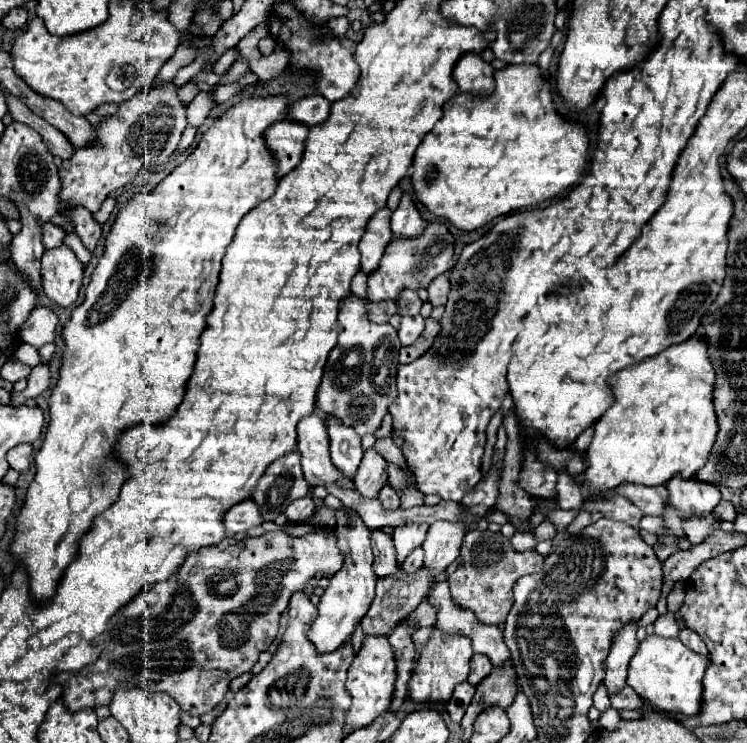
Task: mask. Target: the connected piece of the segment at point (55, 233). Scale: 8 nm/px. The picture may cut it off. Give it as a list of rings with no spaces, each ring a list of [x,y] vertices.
[[[44,224],[42,226],[42,242],[46,248],[56,248],[56,246],[62,246],[62,240],[64,240],[66,232],[54,224]]]

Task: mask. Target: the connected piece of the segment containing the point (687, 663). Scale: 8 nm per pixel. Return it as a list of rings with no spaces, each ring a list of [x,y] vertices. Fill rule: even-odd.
[[[656,634],[646,636],[628,666],[628,686],[648,702],[650,708],[660,712],[680,712],[684,716],[696,716],[702,696],[704,668],[710,664],[708,658],[690,652],[678,638],[660,638]]]

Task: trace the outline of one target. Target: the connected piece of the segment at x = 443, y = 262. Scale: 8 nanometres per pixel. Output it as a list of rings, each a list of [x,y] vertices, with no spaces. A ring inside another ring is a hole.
[[[432,222],[426,226],[424,234],[418,236],[418,240],[398,240],[394,238],[392,244],[388,244],[380,266],[376,272],[368,276],[368,300],[370,302],[382,302],[382,300],[396,300],[402,290],[420,290],[428,288],[428,284],[440,276],[442,272],[450,270],[454,266],[454,238],[448,232],[448,228],[440,222]],[[430,246],[438,246],[440,252],[436,256],[428,256]]]

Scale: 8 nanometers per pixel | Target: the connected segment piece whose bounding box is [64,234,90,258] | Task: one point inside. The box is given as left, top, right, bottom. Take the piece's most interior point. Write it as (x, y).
(72, 241)

